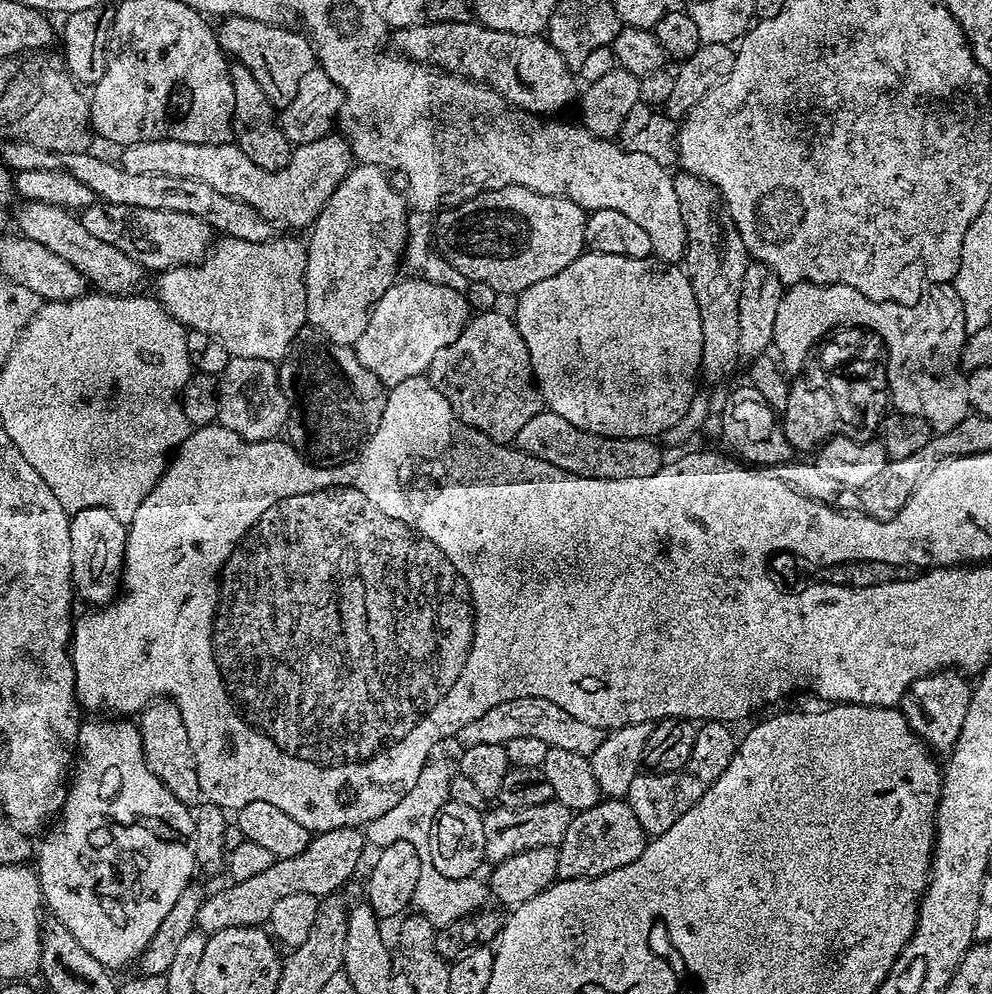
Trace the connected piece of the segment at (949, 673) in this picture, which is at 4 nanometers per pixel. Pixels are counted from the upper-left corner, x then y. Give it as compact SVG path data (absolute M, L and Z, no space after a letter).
M941 670L932 672L928 676L918 678L906 690L906 694L900 699L898 705L908 724L920 736L920 739L928 745L933 753L951 753L953 746L958 742L958 734L962 734L962 721L966 719L966 710L970 710L970 698L972 697L973 685L968 684L969 677L956 670Z

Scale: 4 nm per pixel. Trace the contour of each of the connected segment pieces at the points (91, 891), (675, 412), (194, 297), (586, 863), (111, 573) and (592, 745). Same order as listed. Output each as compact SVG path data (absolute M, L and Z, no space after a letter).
M92 718L89 724L88 721L81 723L78 755L74 760L74 779L68 785L68 796L64 799L64 807L60 809L58 819L47 829L46 835L39 841L41 844L38 844L38 855L35 857L34 867L36 875L40 877L40 892L44 896L47 911L49 908L52 911L49 913L55 920L62 922L62 926L66 926L66 930L70 930L70 934L74 934L74 938L82 945L82 950L86 950L86 954L98 958L98 962L102 962L105 968L117 970L116 968L126 967L131 960L132 963L139 961L140 955L154 938L158 926L162 926L162 918L166 918L166 914L173 908L174 902L178 902L182 890L186 890L186 886L193 883L195 876L192 875L197 875L198 872L192 845L196 822L193 809L189 805L183 804L178 798L174 798L174 794L170 794L170 790L166 790L166 786L150 770L150 766L144 760L139 727L133 721L131 724L128 721L131 719L128 718L96 719L100 718Z
M585 251L584 255L579 256L574 262L570 262L570 266L566 270L562 270L560 274L553 274L550 278L542 278L542 282L534 282L534 286L530 286L515 297L516 312L514 311L514 319L518 326L518 334L522 334L522 342L526 342L526 350L530 350L532 374L536 377L536 385L540 387L540 396L544 399L547 411L566 418L568 422L574 426L578 426L583 432L593 432L599 436L625 436L626 438L642 436L645 438L654 438L659 434L663 434L666 430L670 430L670 426L680 420L681 412L690 410L690 402L698 391L696 375L699 377L702 372L700 367L700 359L702 358L702 318L698 314L698 302L694 298L694 290L688 281L688 273L680 270L677 271L678 274L676 276L672 276L672 271L674 271L673 265L665 264L655 258L649 260L643 260L642 258L622 258L618 254L602 254L601 252Z
M288 234L285 240L273 238L271 240L263 240L262 242L246 242L242 238L230 238L229 236L217 239L214 247L200 263L183 264L177 268L168 268L165 272L159 273L155 277L155 299L159 300L164 309L178 323L184 325L185 329L193 328L194 330L202 330L202 334L210 334L214 338L218 338L222 342L222 346L226 346L229 356L262 358L263 360L279 362L292 349L292 343L296 341L297 336L305 331L308 324L308 315L306 314L306 262L308 261L308 250L303 239L295 240L292 236L295 235Z
M604 798L599 804L575 813L566 838L562 838L558 854L558 877L562 880L589 880L618 866L630 866L638 854L642 854L646 843L646 834L642 830L634 810L630 810L627 799Z
M87 508L70 516L70 562L75 595L89 600L92 606L107 606L115 601L122 588L124 551L128 541L125 521L105 508Z
M541 696L530 698L514 698L510 702L498 702L498 706L490 706L482 718L474 718L474 722L466 722L458 733L458 740L464 748L470 746L498 746L510 742L510 738L542 738L558 750L574 750L574 754L582 754L591 758L594 750L602 746L606 732L598 726L590 726L574 718L574 714L566 714L562 706L554 706Z

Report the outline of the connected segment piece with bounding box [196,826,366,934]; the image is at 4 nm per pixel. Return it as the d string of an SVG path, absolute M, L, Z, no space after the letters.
M356 826L315 833L302 854L277 859L265 872L249 878L247 882L228 882L217 892L209 891L198 909L196 928L204 934L231 928L259 928L267 925L270 910L274 910L274 905L289 894L314 894L317 898L323 898L339 893L340 887L355 874L364 856L364 848L365 833Z

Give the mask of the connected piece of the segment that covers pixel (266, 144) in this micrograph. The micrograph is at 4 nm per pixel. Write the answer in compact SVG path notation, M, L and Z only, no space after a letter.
M236 62L228 69L232 85L234 86L234 114L232 115L232 140L240 147L242 154L246 154L246 158L250 158L250 162L254 162L254 166L264 168L268 172L273 172L284 167L284 163L292 156L293 145L290 144L278 123L278 110L270 102L270 98L266 98L266 93L262 90L262 86L258 86L254 76L240 63Z

